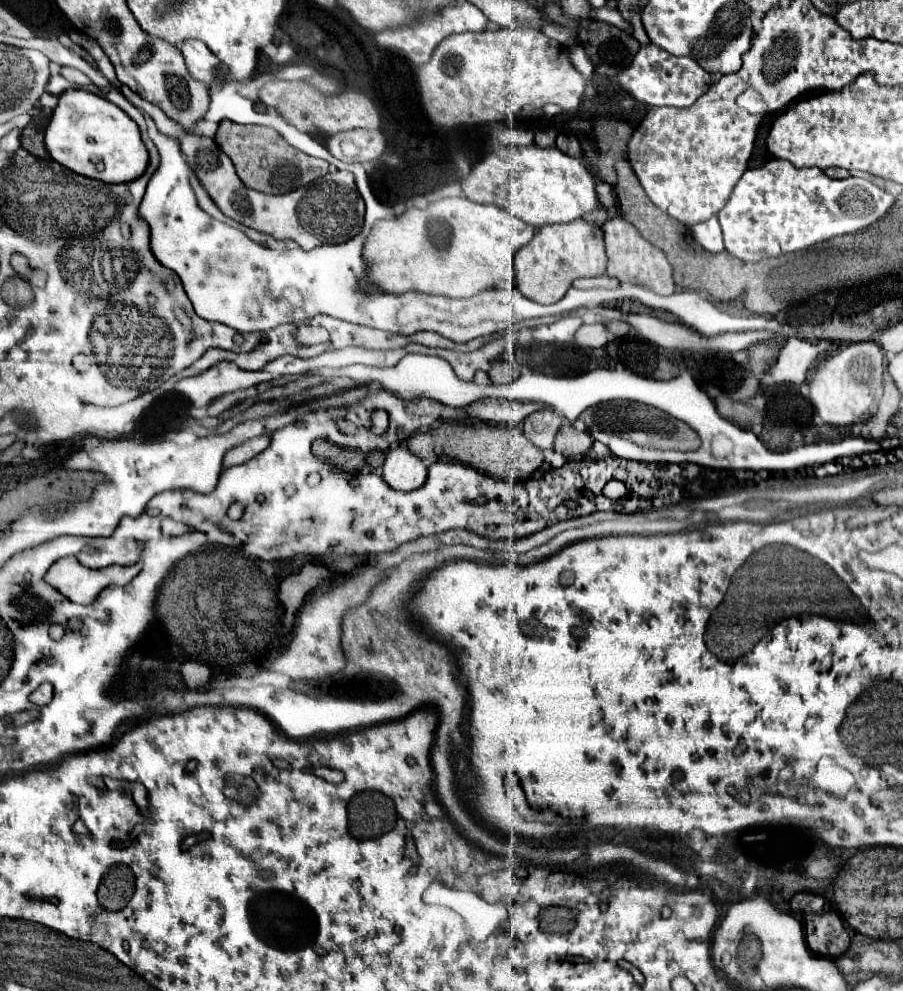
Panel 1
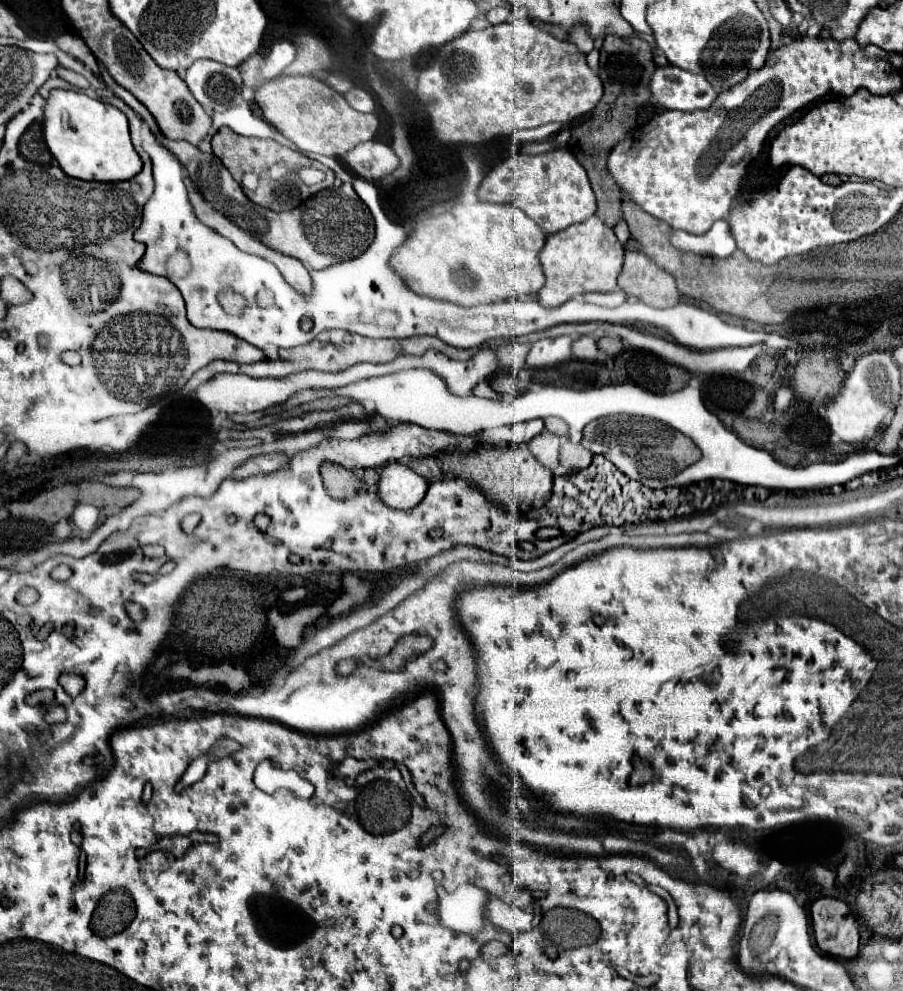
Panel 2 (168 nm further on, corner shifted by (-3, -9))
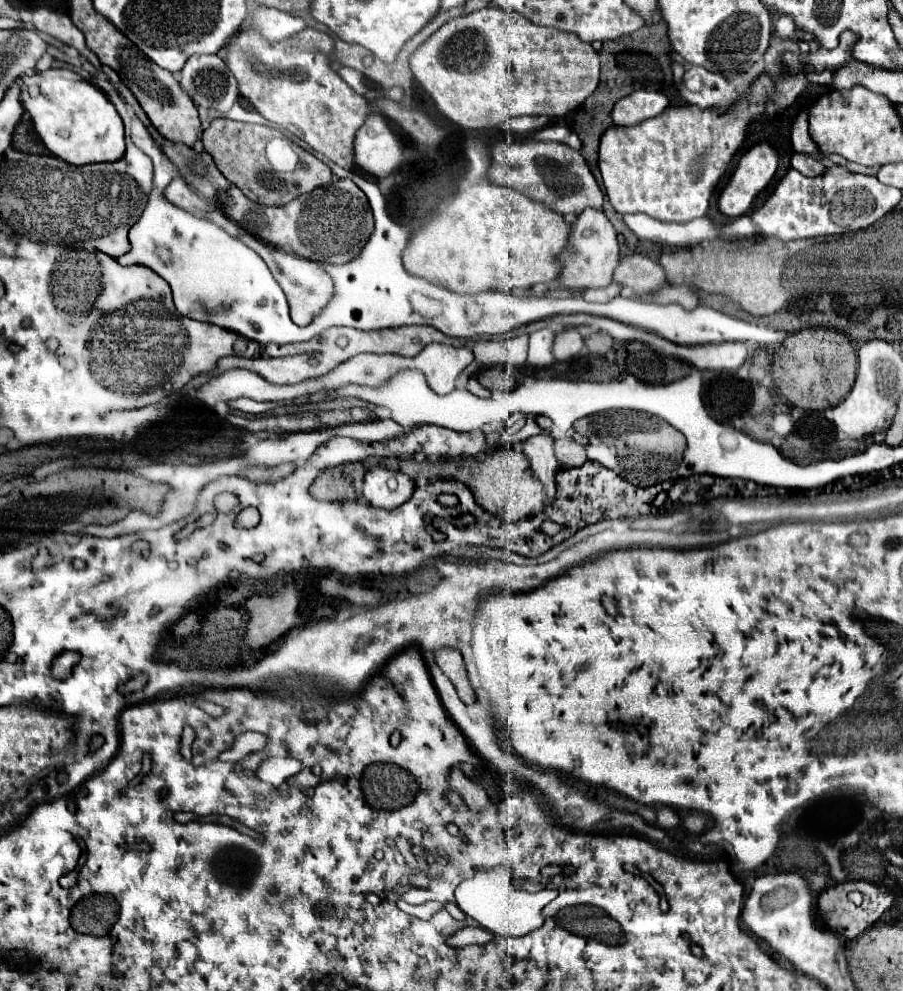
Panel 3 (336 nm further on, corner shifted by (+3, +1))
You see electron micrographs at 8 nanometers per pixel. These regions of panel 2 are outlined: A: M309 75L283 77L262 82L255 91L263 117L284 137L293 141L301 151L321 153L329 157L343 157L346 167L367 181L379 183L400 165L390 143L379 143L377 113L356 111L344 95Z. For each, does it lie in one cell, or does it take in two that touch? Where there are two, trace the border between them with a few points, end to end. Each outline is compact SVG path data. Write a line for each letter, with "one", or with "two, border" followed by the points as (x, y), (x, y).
A: two, border (377, 138), (359, 142), (343, 157)

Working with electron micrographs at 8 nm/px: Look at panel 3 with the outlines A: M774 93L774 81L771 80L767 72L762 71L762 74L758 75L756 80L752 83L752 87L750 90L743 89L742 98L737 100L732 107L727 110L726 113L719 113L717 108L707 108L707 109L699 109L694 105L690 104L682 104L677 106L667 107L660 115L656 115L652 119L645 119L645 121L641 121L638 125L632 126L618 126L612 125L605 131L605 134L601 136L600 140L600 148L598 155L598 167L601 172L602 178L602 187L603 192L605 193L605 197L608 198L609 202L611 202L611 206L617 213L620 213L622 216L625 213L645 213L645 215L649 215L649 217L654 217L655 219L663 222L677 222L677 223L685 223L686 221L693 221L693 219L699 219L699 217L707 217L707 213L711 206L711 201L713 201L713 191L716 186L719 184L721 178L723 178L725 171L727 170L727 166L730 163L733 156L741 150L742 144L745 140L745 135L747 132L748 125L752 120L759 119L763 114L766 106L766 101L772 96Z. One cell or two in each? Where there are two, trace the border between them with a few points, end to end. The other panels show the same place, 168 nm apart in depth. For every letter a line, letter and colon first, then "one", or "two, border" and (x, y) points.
A: one

